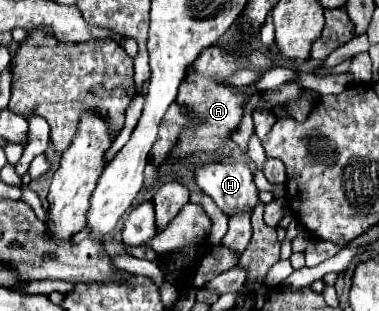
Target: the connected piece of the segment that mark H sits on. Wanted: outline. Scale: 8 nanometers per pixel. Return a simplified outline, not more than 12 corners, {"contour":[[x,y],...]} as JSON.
{"contour":[[247,164],[195,168],[197,186],[227,216],[260,202]]}

